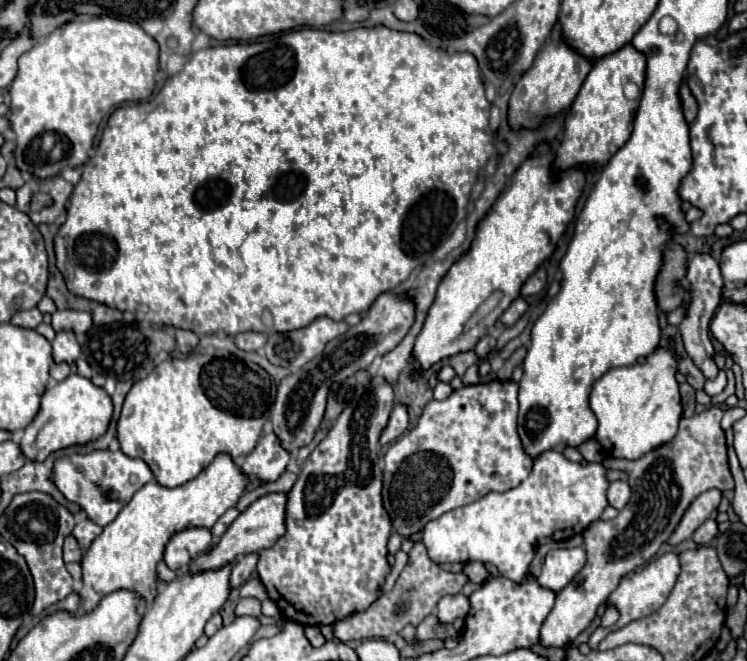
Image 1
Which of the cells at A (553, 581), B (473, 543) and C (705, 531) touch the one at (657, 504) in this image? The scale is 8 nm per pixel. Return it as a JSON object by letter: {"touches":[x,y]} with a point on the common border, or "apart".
{"A":{"touches":[577,573]},"B":{"touches":[590,524]},"C":"apart"}

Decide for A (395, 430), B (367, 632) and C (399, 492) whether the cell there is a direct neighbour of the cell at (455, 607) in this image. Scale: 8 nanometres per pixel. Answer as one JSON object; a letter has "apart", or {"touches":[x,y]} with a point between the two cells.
{"A":"apart","B":{"touches":[443,597]},"C":"apart"}

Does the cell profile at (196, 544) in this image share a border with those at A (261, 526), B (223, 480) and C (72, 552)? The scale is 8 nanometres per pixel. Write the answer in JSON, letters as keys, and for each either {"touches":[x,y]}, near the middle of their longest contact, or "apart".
{"A":{"touches":[198,554]},"B":{"touches":[182,530]},"C":"apart"}

